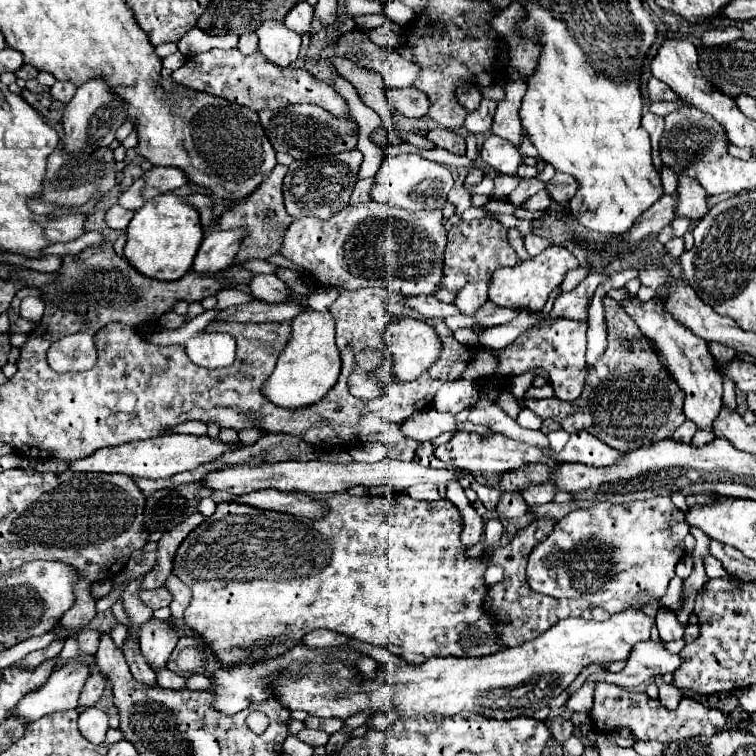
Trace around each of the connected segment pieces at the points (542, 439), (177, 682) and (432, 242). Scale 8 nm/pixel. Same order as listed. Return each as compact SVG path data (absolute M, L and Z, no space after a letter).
M486 397L476 401L476 405L468 413L468 421L476 423L476 425L486 425L494 433L502 433L502 435L506 435L510 439L516 439L516 441L522 441L522 443L530 443L530 445L536 445L536 447L550 447L548 439L542 431L522 429L494 401L488 401Z
M166 667L160 669L160 671L156 671L156 679L158 679L158 685L162 689L172 689L172 691L184 691L186 689L186 679L180 677L180 675L176 675L176 673L172 673Z
M368 201L362 205L348 205L330 219L302 217L290 223L284 233L280 255L292 261L302 273L308 273L320 287L360 289L386 287L402 295L434 295L440 289L442 263L446 247L446 229L442 225L442 211L406 211L394 205Z

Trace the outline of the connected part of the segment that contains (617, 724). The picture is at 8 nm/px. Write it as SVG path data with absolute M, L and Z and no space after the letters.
M604 681L596 683L594 687L594 705L590 717L592 717L592 725L600 733L614 733L614 729L628 729L636 739L642 741L656 739L664 745L692 737L714 737L718 731L726 727L724 711L704 707L694 699L682 697L680 705L674 711L670 711L662 705L660 699L652 699L646 693L638 693L638 691L626 691L618 685L610 685Z

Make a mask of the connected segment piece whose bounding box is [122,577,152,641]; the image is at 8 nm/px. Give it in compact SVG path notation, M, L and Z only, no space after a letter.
M142 577L128 581L128 585L126 585L124 593L122 593L124 611L126 611L128 619L130 619L128 635L130 635L134 641L138 641L138 629L140 629L140 625L142 625L142 623L148 623L148 621L152 619L152 609L144 607L144 605L140 603L138 595L136 595L136 591L138 591L138 583L140 583L140 581L142 581Z

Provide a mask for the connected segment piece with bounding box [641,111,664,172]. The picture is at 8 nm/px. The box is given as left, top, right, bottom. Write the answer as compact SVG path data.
M649 111L645 112L641 119L642 127L648 132L652 146L652 160L658 172L661 171L662 161L659 158L660 137L664 133L663 117L655 115Z

